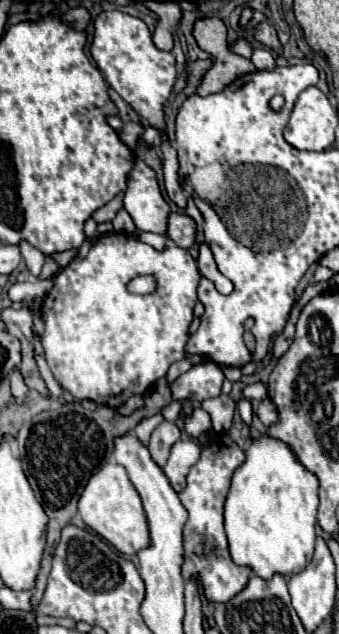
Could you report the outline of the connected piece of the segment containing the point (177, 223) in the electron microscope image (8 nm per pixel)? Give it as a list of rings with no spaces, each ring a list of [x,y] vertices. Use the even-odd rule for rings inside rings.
[[[171,213],[169,215],[169,229],[167,229],[167,237],[171,241],[175,241],[181,247],[183,241],[183,249],[189,249],[195,243],[197,237],[197,225],[195,221],[185,215],[185,213]]]

